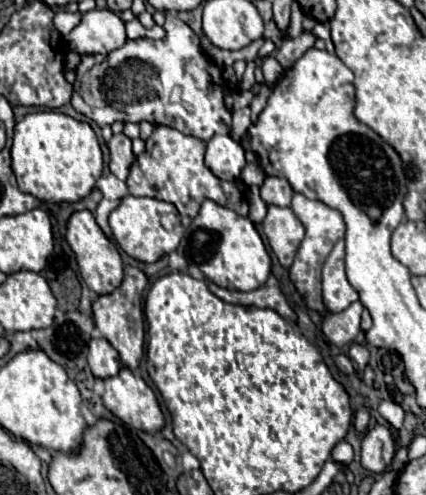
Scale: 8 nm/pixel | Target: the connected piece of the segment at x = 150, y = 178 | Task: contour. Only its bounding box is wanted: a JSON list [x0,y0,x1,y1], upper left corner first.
[127,125,249,227]

